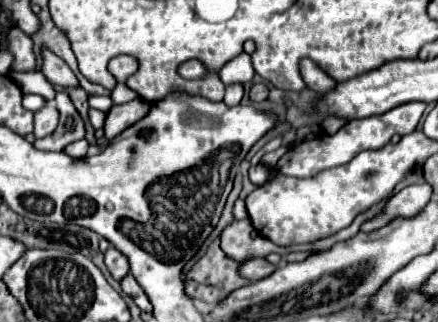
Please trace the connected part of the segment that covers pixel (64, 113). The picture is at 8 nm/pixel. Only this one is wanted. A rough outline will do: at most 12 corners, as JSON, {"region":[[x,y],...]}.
{"region":[[57,92],[61,112],[51,136],[35,140],[37,149],[65,150],[85,138],[77,108],[65,92]]}

